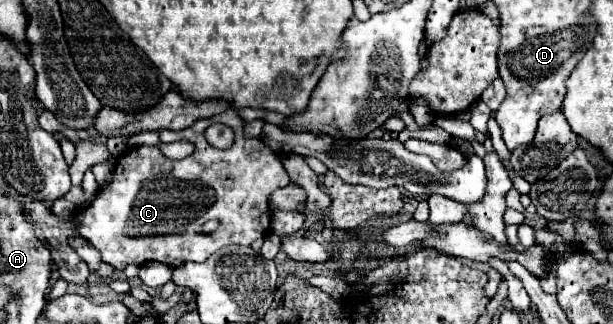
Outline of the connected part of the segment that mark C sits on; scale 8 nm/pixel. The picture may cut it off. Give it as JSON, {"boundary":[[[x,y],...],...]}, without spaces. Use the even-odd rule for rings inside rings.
{"boundary":[[[235,109],[211,119],[201,119],[179,133],[159,131],[159,137],[161,141],[193,141],[195,153],[183,161],[171,161],[159,147],[131,147],[131,151],[117,161],[113,181],[105,185],[85,209],[77,207],[73,213],[77,235],[99,249],[105,263],[115,267],[115,271],[149,261],[159,261],[175,269],[187,261],[201,263],[231,243],[251,245],[267,233],[271,219],[269,195],[289,185],[289,175],[281,159],[261,139],[243,137],[243,121]],[[213,123],[223,123],[233,129],[235,143],[231,149],[213,151],[205,141],[203,133]],[[221,177],[237,179],[235,185],[223,187]],[[189,181],[201,181],[213,187],[213,191],[189,191]],[[211,219],[221,221],[221,225],[217,231],[205,235],[201,227]],[[125,237],[133,237],[135,241],[125,241]]]}

